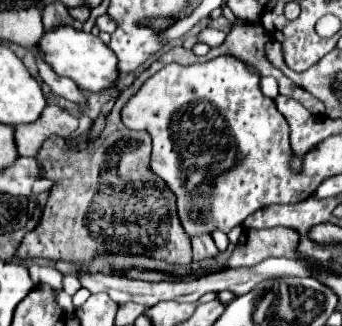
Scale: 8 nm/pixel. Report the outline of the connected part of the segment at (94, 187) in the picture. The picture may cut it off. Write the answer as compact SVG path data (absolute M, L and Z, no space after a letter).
M237 20L233 24L233 30L227 34L225 44L221 44L219 48L211 48L207 56L195 56L191 50L175 46L161 54L157 62L153 62L143 74L137 76L137 80L129 88L119 94L119 100L115 102L115 108L107 118L105 132L93 144L89 144L87 150L67 152L69 142L65 138L47 138L35 158L43 170L43 176L55 182L51 196L53 208L49 208L51 214L47 212L43 216L43 224L23 238L23 244L19 246L17 254L21 258L43 256L53 260L73 260L77 266L81 266L85 262L91 262L91 256L97 254L131 252L163 258L169 262L189 264L191 242L187 242L187 234L177 216L175 194L169 190L169 186L165 186L161 178L157 178L157 174L153 174L149 166L151 138L147 132L129 130L125 124L121 124L121 108L137 92L137 88L165 64L177 62L189 66L195 62L207 62L217 56L229 54L255 66L261 76L273 76L279 82L279 94L301 102L311 114L323 116L325 106L317 98L301 90L297 84L287 80L281 70L271 66L263 50L265 40L269 40L269 34L265 34L259 24L247 24L243 20Z

